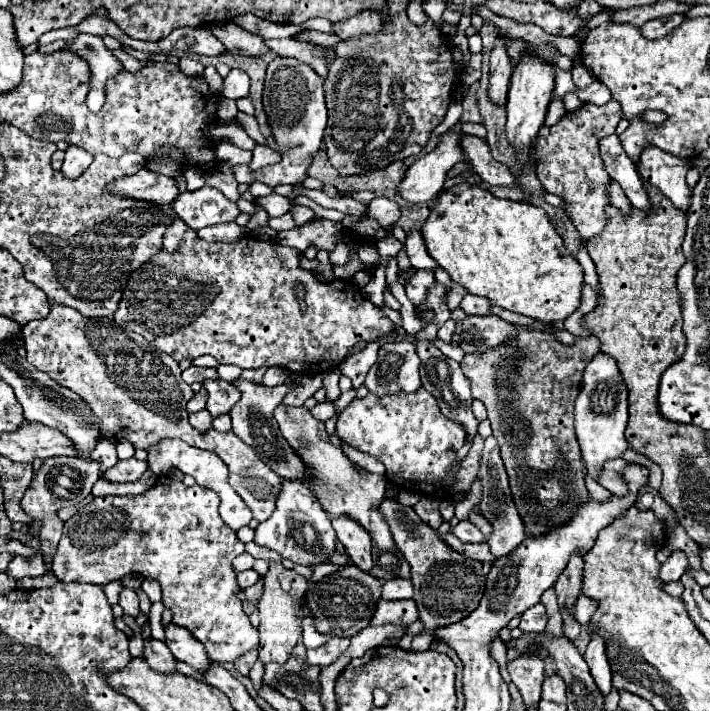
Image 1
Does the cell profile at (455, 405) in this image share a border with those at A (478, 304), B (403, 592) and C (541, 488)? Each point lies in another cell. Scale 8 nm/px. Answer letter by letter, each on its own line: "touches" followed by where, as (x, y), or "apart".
A: apart
B: apart
C: touches (468, 379)

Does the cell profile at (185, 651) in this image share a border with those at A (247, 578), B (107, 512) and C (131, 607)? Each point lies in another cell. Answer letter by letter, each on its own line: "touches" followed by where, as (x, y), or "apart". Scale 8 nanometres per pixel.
A: apart
B: touches (194, 637)
C: apart

